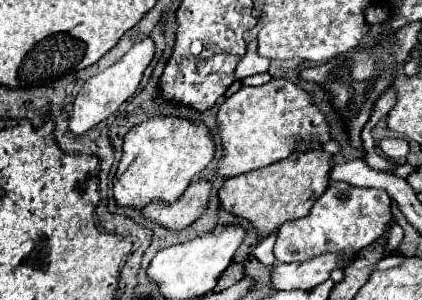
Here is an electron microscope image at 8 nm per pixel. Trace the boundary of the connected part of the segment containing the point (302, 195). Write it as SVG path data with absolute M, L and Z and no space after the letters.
M322 149L292 153L292 157L276 161L264 169L248 171L226 179L218 191L220 209L250 221L258 233L258 241L262 241L270 233L276 233L282 223L306 217L310 213L310 207L330 183L330 169L330 155Z

